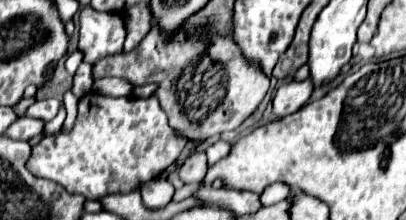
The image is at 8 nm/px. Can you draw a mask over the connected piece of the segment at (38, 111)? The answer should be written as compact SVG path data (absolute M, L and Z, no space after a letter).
M48 98L48 100L36 100L28 110L26 110L26 116L32 116L32 118L40 118L44 122L52 120L56 114L58 114L58 108L60 108L60 102L56 98Z

